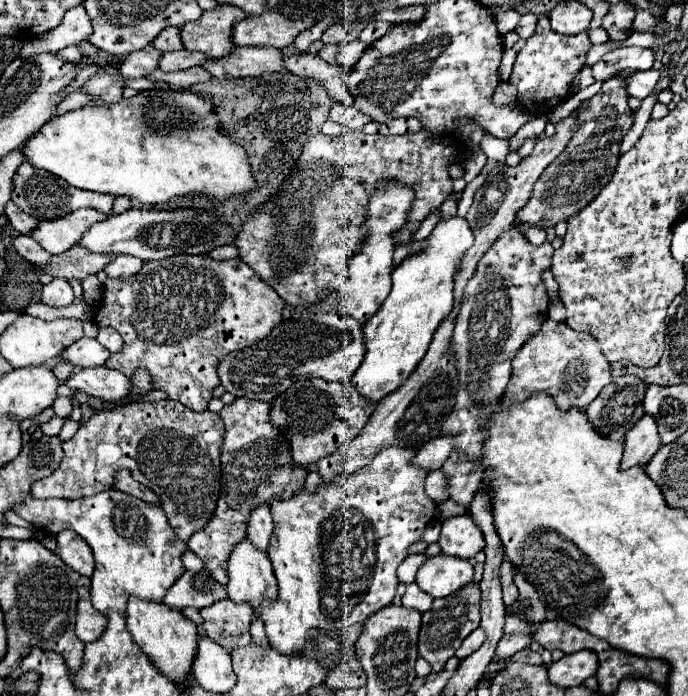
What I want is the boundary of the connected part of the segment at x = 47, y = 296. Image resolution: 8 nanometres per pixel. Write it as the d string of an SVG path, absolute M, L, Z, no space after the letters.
M54 277L42 289L42 303L50 305L50 307L64 307L64 305L70 305L72 301L74 301L74 297L72 297L72 285L66 279Z

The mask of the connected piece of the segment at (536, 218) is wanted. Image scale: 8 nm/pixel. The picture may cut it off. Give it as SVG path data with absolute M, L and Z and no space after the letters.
M614 75L602 83L602 89L580 103L576 115L580 119L566 149L552 161L536 181L528 203L516 213L516 219L528 225L554 227L562 219L570 219L596 195L596 191L610 179L618 163L618 147L632 125L632 109L628 107L628 75Z

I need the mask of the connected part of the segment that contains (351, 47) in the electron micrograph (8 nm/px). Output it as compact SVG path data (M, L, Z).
M354 39L354 41L350 41L350 43L344 43L344 45L340 47L338 55L336 55L338 67L342 67L342 69L346 69L346 71L352 69L352 67L358 63L360 55L362 55L366 49L368 49L368 43L360 41L360 39Z

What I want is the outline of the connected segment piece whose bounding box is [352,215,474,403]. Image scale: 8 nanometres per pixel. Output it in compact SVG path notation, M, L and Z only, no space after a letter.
M458 215L444 217L436 223L432 233L424 239L424 247L420 251L408 255L400 265L396 265L392 269L392 289L390 289L388 297L384 299L380 309L362 325L366 353L364 353L364 361L360 363L360 367L354 373L352 383L354 383L356 391L360 395L364 395L364 399L378 403L390 391L398 389L400 383L404 383L404 379L420 363L420 359L424 357L424 353L432 341L434 331L438 329L442 319L446 319L450 315L450 311L454 309L454 277L458 273L462 255L472 247L472 243L474 243L474 233L464 217L458 217Z

